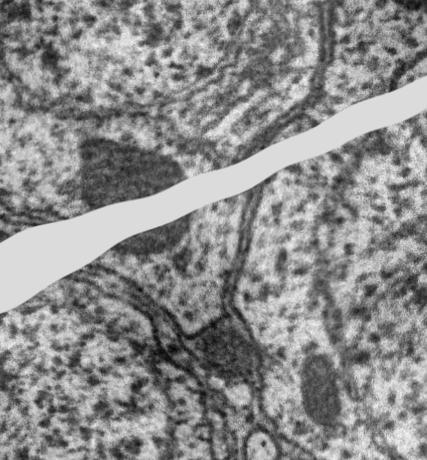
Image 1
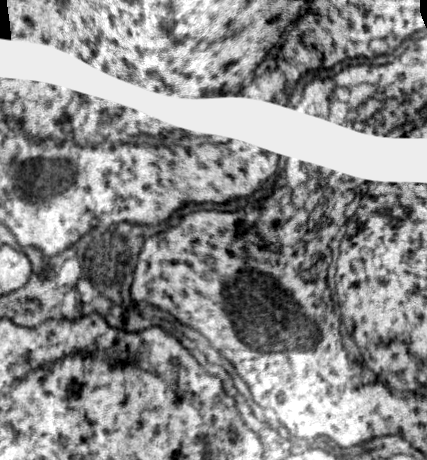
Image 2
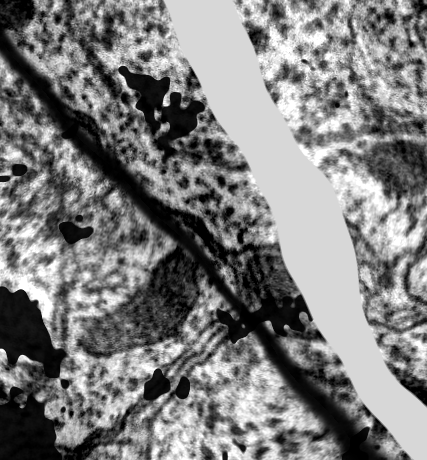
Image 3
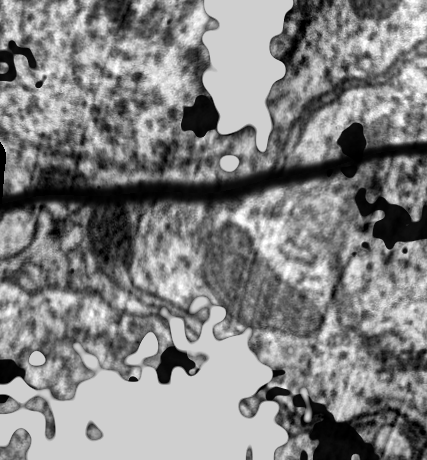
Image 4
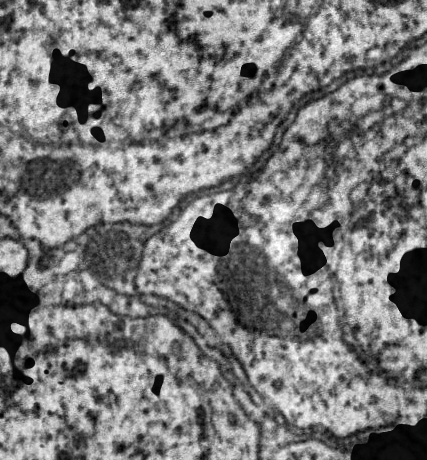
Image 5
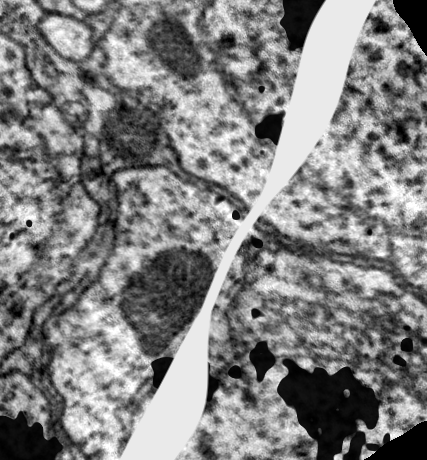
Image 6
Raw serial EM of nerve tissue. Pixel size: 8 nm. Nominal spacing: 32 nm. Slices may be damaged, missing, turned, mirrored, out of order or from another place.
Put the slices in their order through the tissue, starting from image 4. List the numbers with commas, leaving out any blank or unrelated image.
4, 3, 5, 2, 6, 1

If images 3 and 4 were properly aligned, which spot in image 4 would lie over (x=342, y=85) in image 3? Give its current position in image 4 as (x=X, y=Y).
(x=95, y=109)

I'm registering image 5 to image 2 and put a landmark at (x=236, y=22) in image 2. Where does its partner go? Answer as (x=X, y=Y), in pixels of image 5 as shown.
(x=234, y=44)

